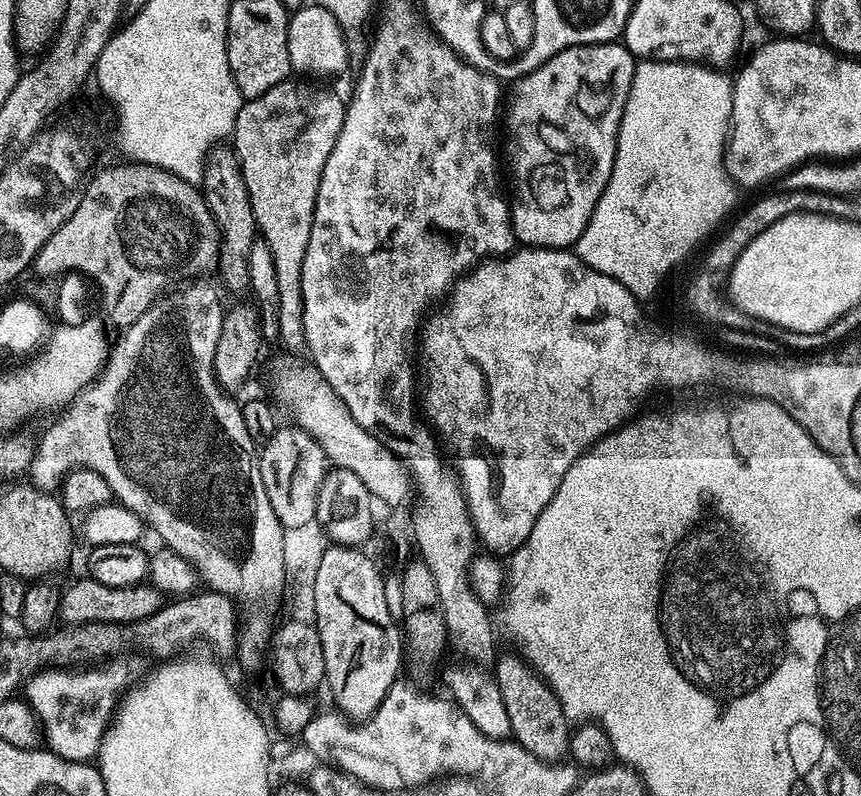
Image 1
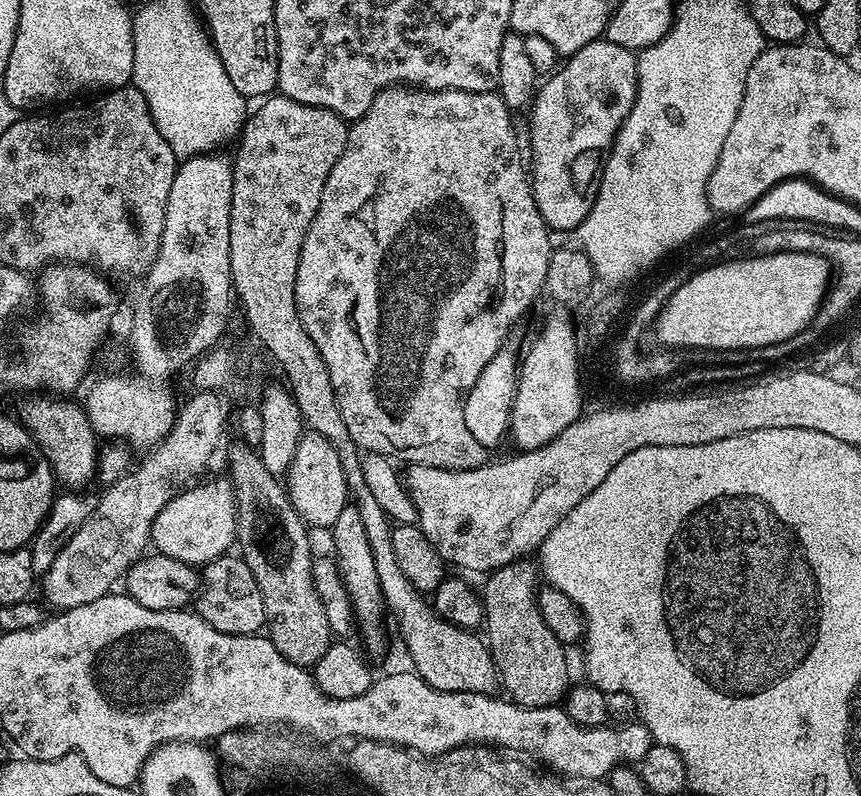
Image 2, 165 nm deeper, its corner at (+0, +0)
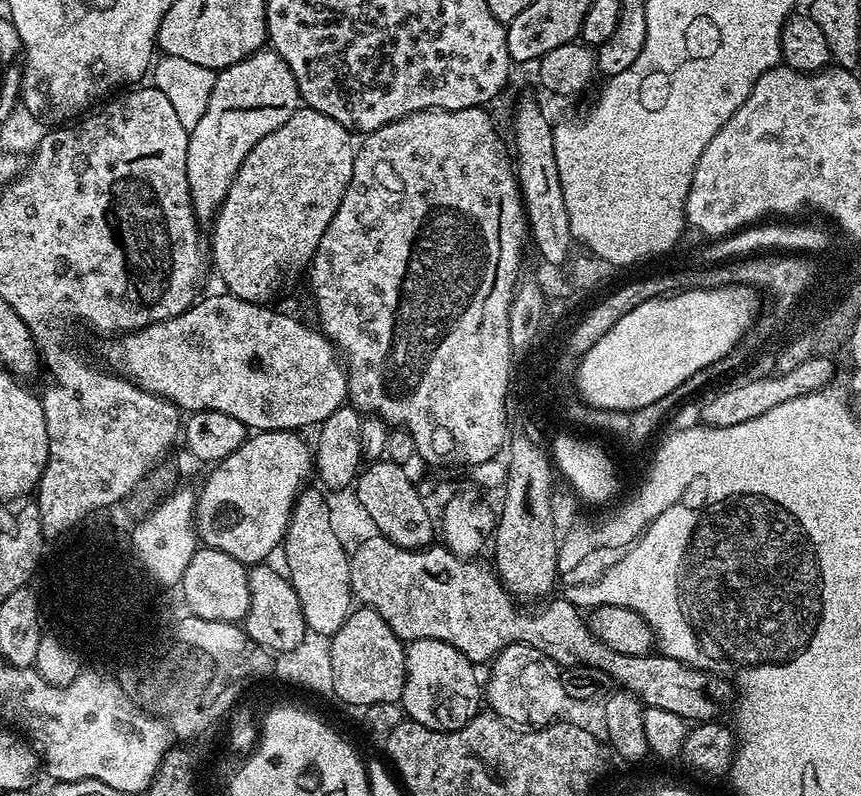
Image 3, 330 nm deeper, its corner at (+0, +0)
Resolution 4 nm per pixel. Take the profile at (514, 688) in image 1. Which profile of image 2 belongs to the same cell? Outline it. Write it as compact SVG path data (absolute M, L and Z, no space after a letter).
M521 558L519 560L515 560L513 563L508 563L504 567L495 569L485 579L487 582L484 586L484 592L482 588L481 603L484 605L484 631L486 630L488 634L488 636L486 635L486 643L492 653L493 660L498 669L499 679L501 680L503 689L505 690L506 688L507 690L505 693L509 696L509 699L512 700L513 703L520 704L524 708L545 708L548 705L559 705L565 699L572 681L570 681L570 668L568 666L568 658L566 656L567 649L554 632L550 630L549 624L545 622L544 618L542 618L540 608L537 606L536 593L540 582L540 572L537 565L533 561L532 563L530 561L531 559Z

